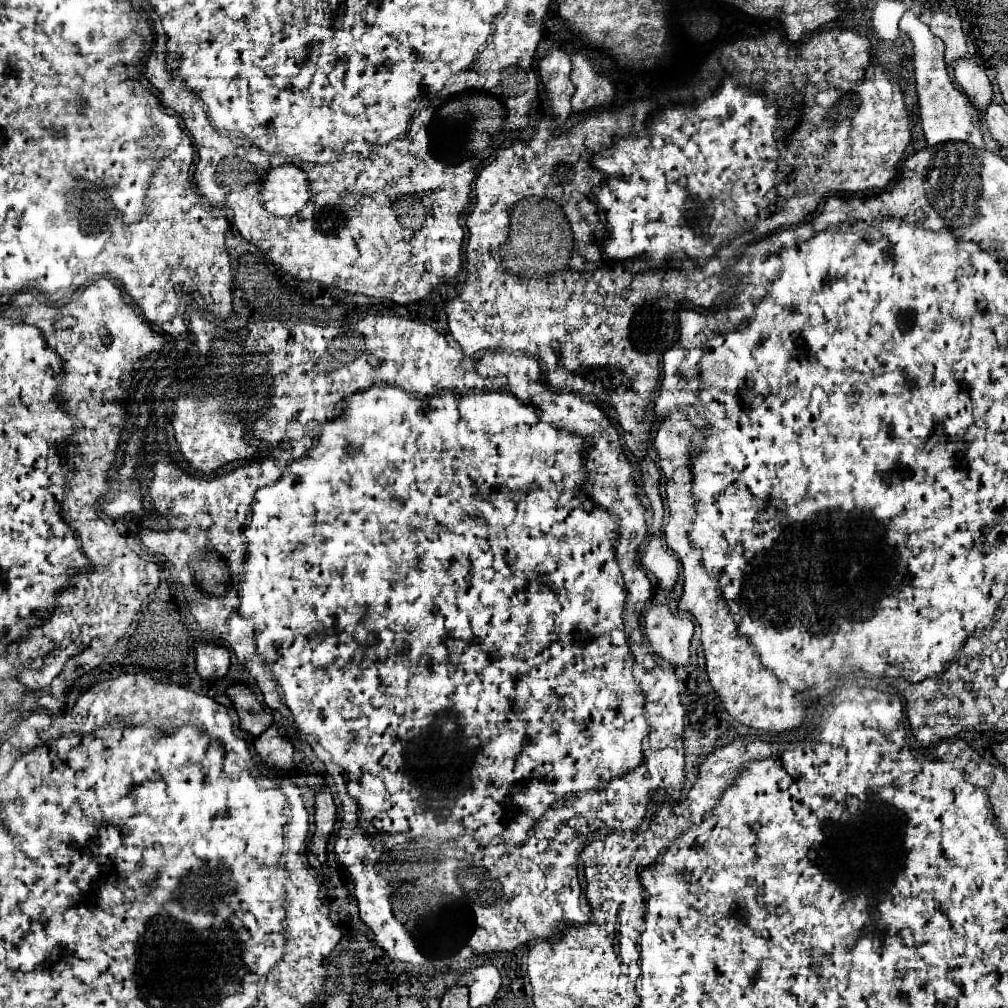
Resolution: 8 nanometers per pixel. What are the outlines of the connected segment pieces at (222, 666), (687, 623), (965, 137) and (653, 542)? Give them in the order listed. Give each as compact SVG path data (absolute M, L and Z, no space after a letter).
M196 644L196 670L202 680L224 678L230 668L230 654L216 644Z
M660 600L646 610L644 628L656 654L672 664L688 664L694 634L694 622L690 618L676 616L668 600Z
M906 12L900 20L900 30L914 44L914 74L916 74L916 90L920 98L920 120L924 128L924 138L928 146L944 144L950 140L970 142L976 148L984 148L982 132L980 132L980 116L976 110L968 108L968 96L962 94L950 80L944 62L944 42L930 34L930 28L920 22L914 12Z
M652 534L646 548L642 550L640 564L650 570L664 590L672 590L678 578L678 560L670 548L664 548L660 534Z

